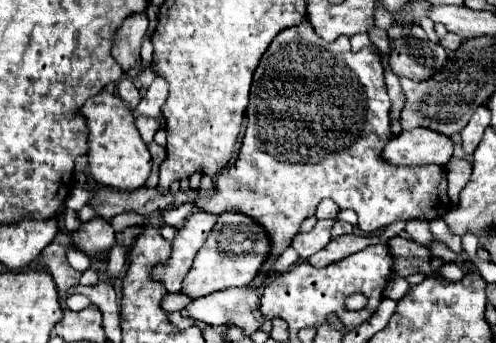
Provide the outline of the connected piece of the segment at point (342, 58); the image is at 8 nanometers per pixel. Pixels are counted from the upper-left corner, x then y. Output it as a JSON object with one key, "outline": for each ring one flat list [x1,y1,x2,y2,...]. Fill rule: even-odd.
{"outline":[[304,18,298,26,282,30,282,34,278,34,270,42,266,54,260,58,260,64,254,72,246,116,248,116,248,126,246,126,238,160,230,168,218,174,218,178,214,180,214,186,218,192,212,198,200,198,196,196,194,190,178,192,178,194,172,194,172,192,160,194,156,188,140,188,134,192,100,188,94,200,90,200,90,204,94,204,98,208,98,216,106,220,126,210,134,210,138,214,150,214,154,210,164,210,170,204,180,206,184,202,196,202,198,208,214,214,220,214,224,210,238,210,238,212,250,214,256,222,260,222,266,228,272,240,270,258,262,266,258,278,250,282,252,288,258,288,264,282,266,274,272,270,276,256,290,246,292,238,298,234,302,220,316,212,316,206,322,198,332,198,342,210,344,208,354,210,360,220,360,230,364,232,376,232,400,220,430,222,434,218,442,218,446,210,452,208,452,202,446,192,448,180,442,166,426,164,426,166,400,168,400,166,390,166,390,162,382,158,382,150,394,134,392,134,392,118,390,118,390,98,384,84,384,68,380,64,380,58,374,54,374,50,362,48,354,52,350,48,348,36,342,36,336,42,328,44,314,32,308,18]]}

